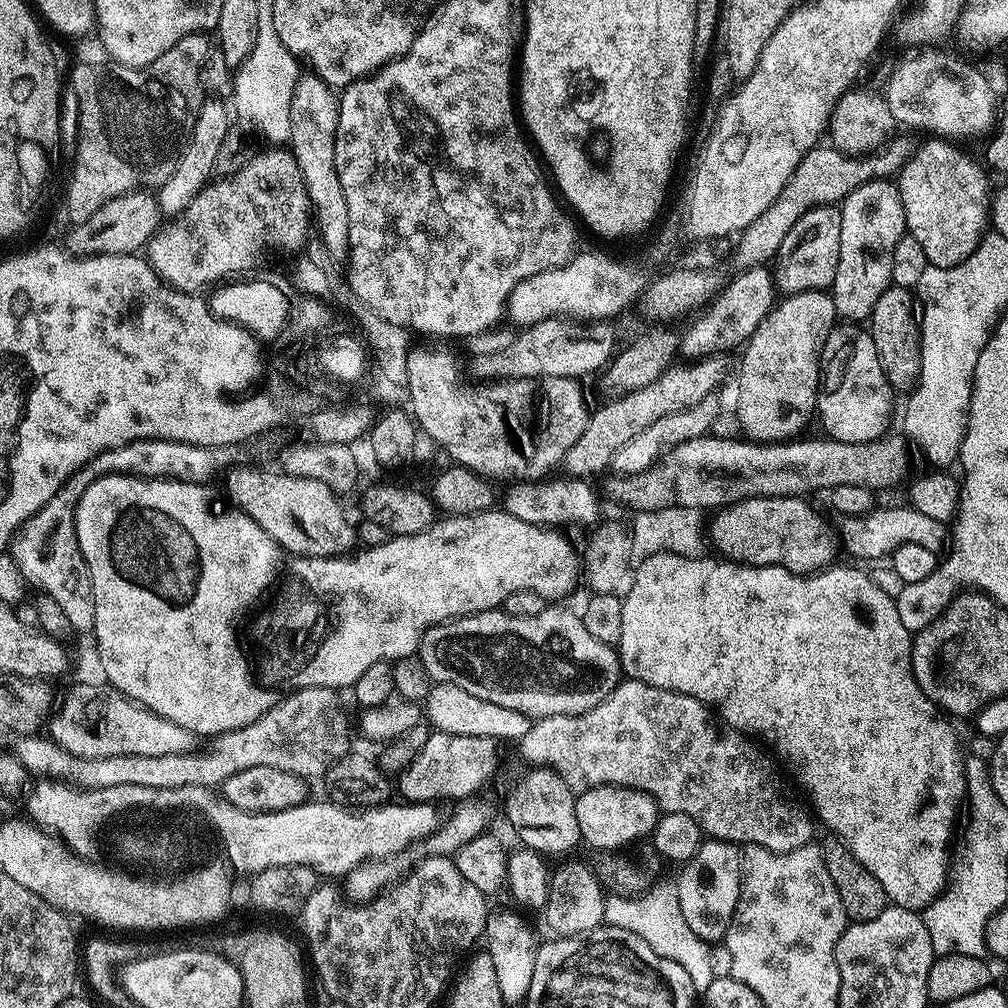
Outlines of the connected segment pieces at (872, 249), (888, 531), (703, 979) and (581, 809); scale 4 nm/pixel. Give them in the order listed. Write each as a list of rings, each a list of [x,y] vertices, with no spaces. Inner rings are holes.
[[[891,179],[866,182],[866,186],[858,186],[854,194],[850,194],[839,205],[842,218],[842,242],[838,246],[838,274],[834,274],[834,282],[830,289],[832,301],[836,307],[837,317],[848,322],[864,322],[874,310],[874,302],[882,298],[882,294],[892,284],[890,266],[894,259],[894,246],[906,235],[904,211],[900,189]]]
[[[905,506],[898,510],[882,510],[873,508],[872,511],[862,514],[861,516],[841,516],[840,538],[839,543],[853,556],[856,560],[880,560],[891,557],[898,546],[907,544],[917,544],[926,546],[926,550],[939,553],[940,547],[945,547],[949,539],[950,532],[945,524],[938,522],[934,518],[929,518],[927,514],[918,514],[911,506]],[[844,543],[844,546],[843,546]]]
[[[671,883],[660,884],[647,892],[648,889],[635,900],[609,895],[604,903],[605,921],[613,928],[638,934],[638,938],[642,938],[646,946],[654,950],[654,954],[662,954],[662,958],[678,962],[678,966],[690,974],[690,982],[696,987],[697,993],[703,994],[718,975],[718,969],[712,965],[709,941],[698,938],[698,934],[686,926],[686,918],[682,918],[682,906],[678,906],[678,894]]]
[[[599,784],[597,788],[588,788],[576,797],[578,830],[580,839],[586,845],[600,852],[624,850],[627,844],[647,841],[656,829],[662,815],[662,809],[656,799],[637,788],[623,788],[617,784]]]

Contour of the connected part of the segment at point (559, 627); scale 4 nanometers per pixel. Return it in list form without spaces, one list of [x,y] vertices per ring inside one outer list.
[[[546,606],[542,614],[534,614],[534,618],[514,618],[503,610],[475,612],[473,616],[461,616],[459,620],[435,624],[424,637],[427,640],[440,640],[440,636],[448,636],[448,632],[520,632],[520,636],[528,636],[528,640],[544,640],[544,636],[564,636],[564,645],[576,651],[578,660],[588,660],[588,664],[600,664],[600,668],[608,668],[612,676],[622,676],[617,649],[592,637],[577,613],[575,616],[568,608],[556,607],[560,606]]]

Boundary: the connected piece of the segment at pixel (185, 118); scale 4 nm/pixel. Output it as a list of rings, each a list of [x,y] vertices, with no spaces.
[[[195,32],[170,46],[162,58],[158,58],[145,68],[128,68],[125,64],[80,64],[72,72],[71,95],[76,97],[81,108],[80,158],[76,170],[75,184],[72,186],[71,214],[76,220],[86,222],[94,210],[106,206],[114,198],[127,192],[135,192],[145,186],[163,184],[180,161],[180,155],[188,144],[188,135],[194,130],[196,115],[206,95],[200,87],[200,67],[207,59],[209,37],[203,32]]]

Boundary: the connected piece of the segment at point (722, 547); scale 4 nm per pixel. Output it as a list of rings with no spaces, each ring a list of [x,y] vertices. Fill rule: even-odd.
[[[759,496],[719,509],[713,515],[716,517],[713,518],[712,525],[706,528],[707,539],[709,536],[713,546],[721,552],[719,555],[734,565],[750,568],[778,566],[797,574],[815,574],[833,563],[832,555],[836,548],[838,552],[838,546],[828,536],[823,524],[816,517],[815,510],[808,508],[803,500],[797,496]]]

